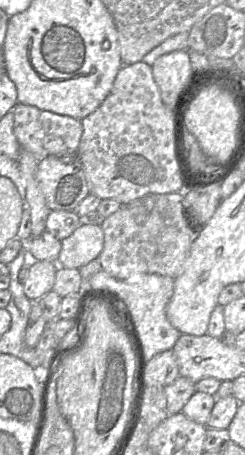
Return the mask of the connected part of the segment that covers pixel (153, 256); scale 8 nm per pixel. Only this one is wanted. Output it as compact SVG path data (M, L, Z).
M183 192L148 194L122 205L100 226L104 233L104 247L98 257L102 270L120 280L133 274L159 274L175 279L199 229L184 212Z

